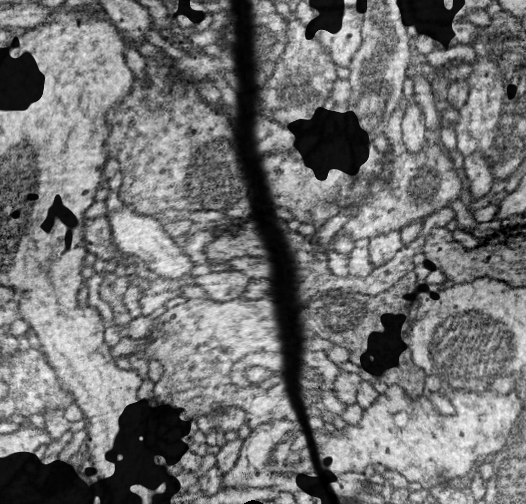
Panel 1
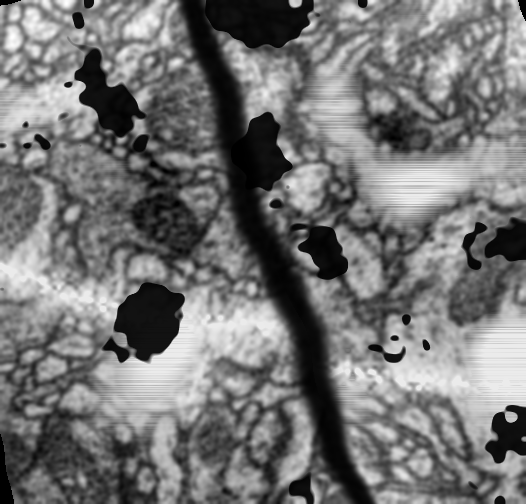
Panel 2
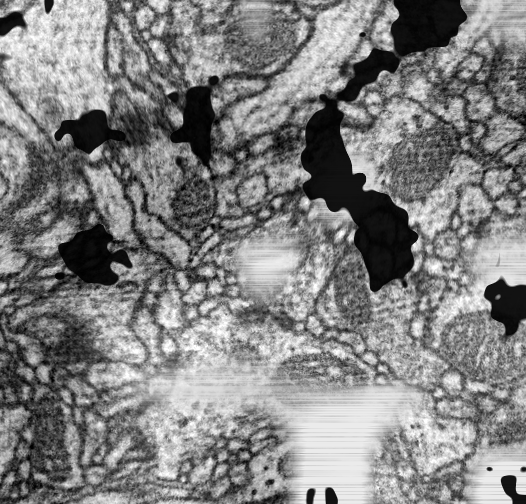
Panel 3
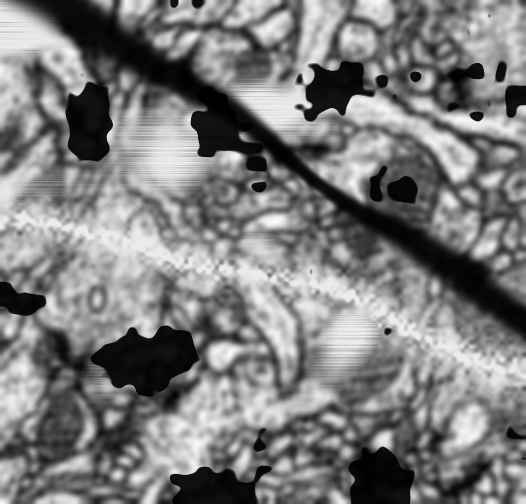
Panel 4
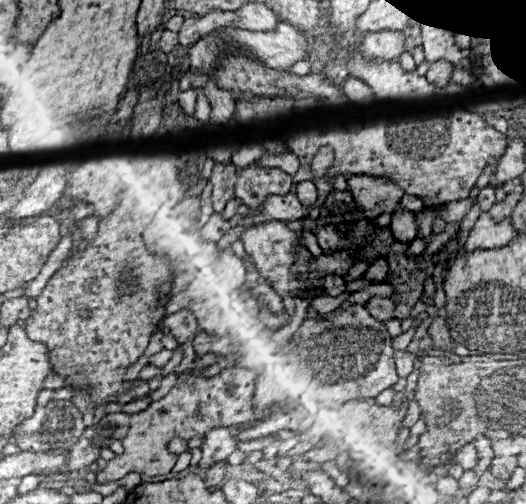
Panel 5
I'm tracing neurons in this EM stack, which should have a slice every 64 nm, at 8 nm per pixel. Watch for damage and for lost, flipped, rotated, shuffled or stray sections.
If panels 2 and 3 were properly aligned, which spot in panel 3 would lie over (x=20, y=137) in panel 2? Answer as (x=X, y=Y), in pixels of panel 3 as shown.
(x=464, y=408)

